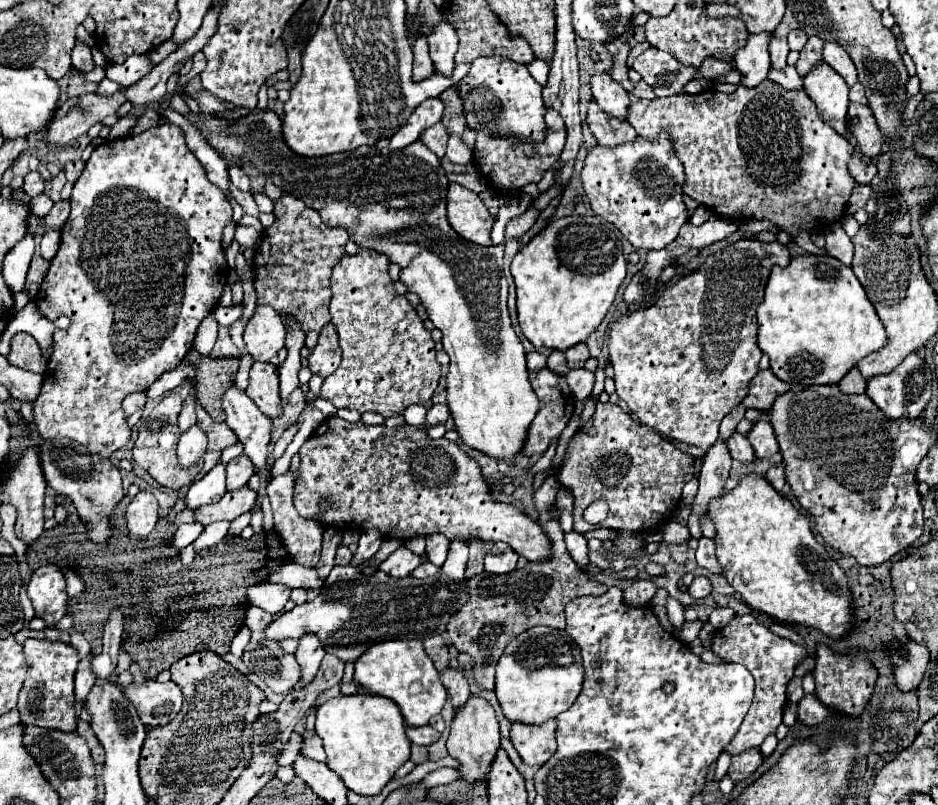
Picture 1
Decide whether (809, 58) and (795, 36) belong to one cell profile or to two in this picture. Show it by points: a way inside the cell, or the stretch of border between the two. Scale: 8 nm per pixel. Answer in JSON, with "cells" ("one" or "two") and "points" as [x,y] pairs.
{"cells":"two","points":[[799,51],[802,50],[804,44],[806,44],[807,39],[809,37]]}

